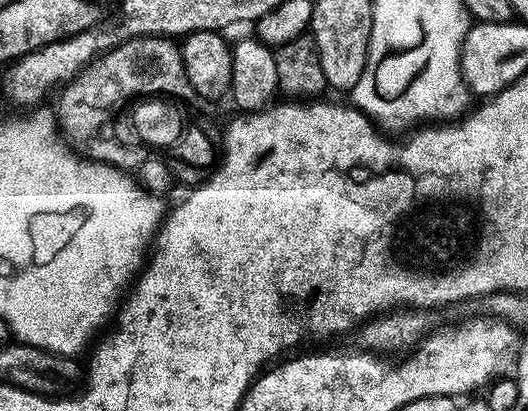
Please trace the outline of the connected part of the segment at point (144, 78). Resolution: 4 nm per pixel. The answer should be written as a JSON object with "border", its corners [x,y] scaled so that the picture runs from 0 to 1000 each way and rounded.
{"border":[[[261,88],[197,127],[121,212],[114,226],[112,311],[152,377],[193,394],[229,389],[229,360],[237,360],[237,350],[214,350],[222,331],[206,321],[206,311],[214,311],[206,292],[214,292],[222,253],[237,253],[237,234],[252,234],[252,224],[335,224],[335,234],[358,234],[360,209],[343,119],[326,95]]]}

